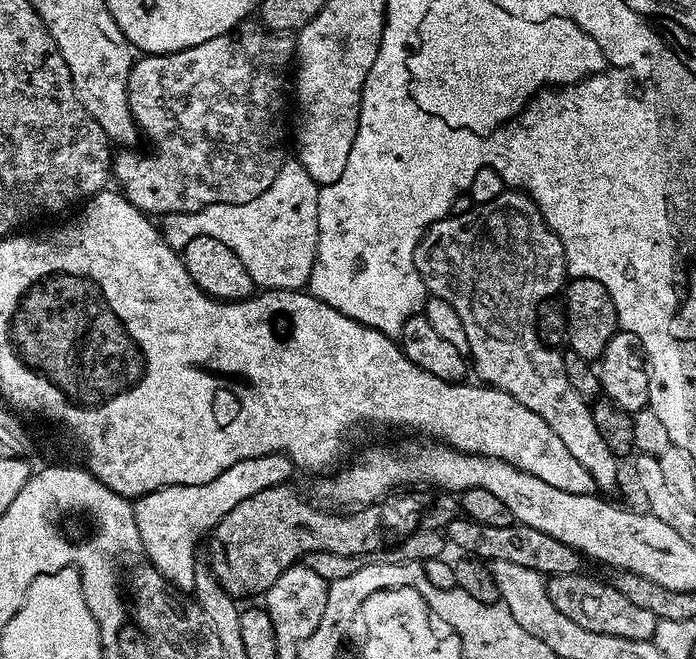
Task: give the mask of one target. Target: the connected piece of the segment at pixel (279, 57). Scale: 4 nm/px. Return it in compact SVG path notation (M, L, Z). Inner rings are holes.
M245 22L239 28L222 34L218 38L210 38L210 42L202 42L198 46L190 46L181 52L167 52L161 56L144 54L133 63L128 75L128 101L132 116L136 120L137 129L152 139L156 147L156 156L152 152L132 152L136 150L120 150L115 153L111 175L118 183L119 191L138 210L148 213L153 218L161 218L171 212L192 212L202 210L212 203L246 203L256 198L274 181L274 176L283 166L286 159L284 153L284 104L280 100L272 100L284 88L284 75L289 75L290 65L294 60L294 40L291 35L270 32L256 22Z

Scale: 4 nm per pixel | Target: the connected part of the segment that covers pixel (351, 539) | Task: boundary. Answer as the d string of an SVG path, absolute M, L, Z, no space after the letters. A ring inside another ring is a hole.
M291 483L275 485L273 488L264 489L253 497L246 498L238 503L234 510L230 510L225 517L217 522L216 527L207 537L208 557L206 563L212 573L222 582L222 586L231 596L243 598L243 596L263 597L274 582L278 582L278 574L282 574L292 564L301 558L309 556L312 552L329 552L330 554L342 554L343 556L363 557L364 540L376 540L382 533L381 509L376 506L368 506L363 510L352 510L349 516L339 516L336 512L327 512L308 500L303 500Z

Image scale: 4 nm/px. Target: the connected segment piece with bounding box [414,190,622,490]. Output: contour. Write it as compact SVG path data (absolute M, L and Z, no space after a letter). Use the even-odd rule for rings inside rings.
M505 190L502 194L498 194L498 198L494 198L494 202L477 204L466 214L458 214L457 216L449 214L436 224L430 225L427 232L418 242L416 253L414 254L414 262L416 263L418 274L424 280L425 286L428 287L429 293L442 298L446 302L450 302L450 306L454 306L454 310L458 310L458 318L462 318L462 326L466 334L466 342L468 343L467 355L470 357L471 367L474 369L474 372L481 376L477 377L485 385L500 388L518 402L522 402L522 406L526 406L526 410L534 410L534 414L538 414L538 418L542 418L546 422L546 426L550 426L550 430L554 430L554 434L558 434L558 438L562 438L562 443L566 445L566 450L570 450L570 454L574 454L574 458L578 458L578 462L582 462L582 466L586 466L586 470L590 470L590 478L594 478L597 489L604 490L603 488L614 487L616 479L622 474L621 461L618 459L612 464L612 468L608 468L608 464L600 464L600 460L608 460L608 453L611 450L610 446L606 446L602 434L598 434L598 426L594 426L594 418L592 417L589 401L583 400L574 390L574 386L570 386L570 378L566 378L566 366L564 365L563 355L555 347L548 347L542 343L536 333L536 307L544 299L555 297L565 287L566 265L562 242L554 234L554 230L550 230L550 226L545 222L540 208L528 196L527 192L523 190Z

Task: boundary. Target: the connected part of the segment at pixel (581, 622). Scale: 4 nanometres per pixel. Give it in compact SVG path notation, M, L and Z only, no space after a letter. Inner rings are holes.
M584 575L547 577L550 600L558 610L562 610L562 614L566 614L566 618L578 622L578 626L586 630L594 630L594 634L614 634L618 638L631 640L652 639L657 622L654 614L630 602L611 582L604 581L603 584L600 580L591 580Z

